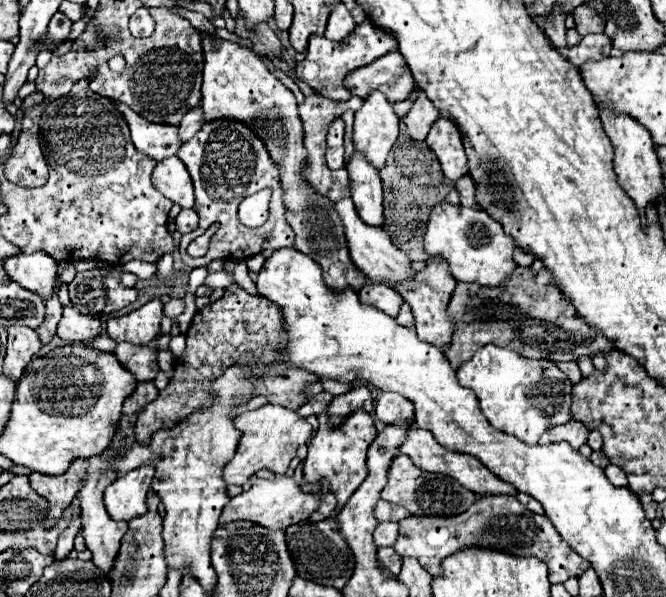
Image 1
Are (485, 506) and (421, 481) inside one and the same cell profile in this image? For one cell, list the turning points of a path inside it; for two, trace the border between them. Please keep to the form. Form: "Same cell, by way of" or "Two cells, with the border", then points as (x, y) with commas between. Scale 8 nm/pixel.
Two cells, with the border (411, 516), (451, 517), (454, 515), (461, 515), (464, 511), (467, 511), (477, 501), (478, 497)

